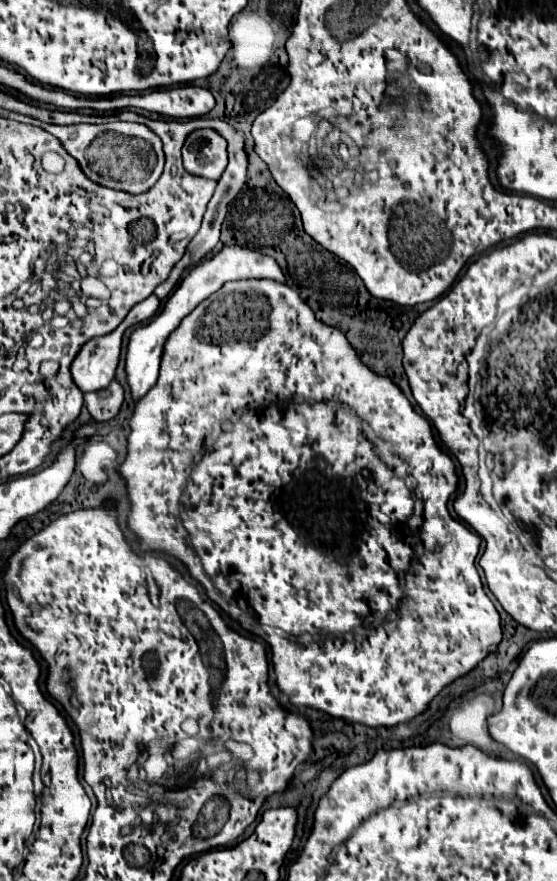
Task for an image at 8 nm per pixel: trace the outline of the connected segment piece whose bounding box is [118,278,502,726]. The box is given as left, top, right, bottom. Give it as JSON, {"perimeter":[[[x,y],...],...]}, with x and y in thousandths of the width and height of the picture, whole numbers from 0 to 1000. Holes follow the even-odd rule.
{"perimeter":[[[452,316],[452,318],[427,318],[427,320],[409,320],[409,322],[402,322],[388,334],[381,334],[381,338],[373,338],[373,341],[366,341],[366,345],[352,347],[352,352],[345,352],[345,356],[338,356],[338,361],[330,361],[330,365],[323,365],[323,370],[302,381],[302,388],[294,390],[294,406],[291,406],[291,415],[287,415],[287,429],[284,429],[284,434],[266,443],[266,447],[262,447],[259,452],[248,454],[248,459],[244,459],[244,463],[241,463],[241,472],[237,472],[237,477],[233,477],[233,486],[237,486],[237,493],[241,493],[241,495],[237,495],[237,493],[230,495],[230,518],[226,518],[223,527],[212,531],[212,536],[215,536],[215,538],[223,540],[223,545],[226,545],[230,563],[233,563],[233,570],[237,570],[237,581],[233,581],[233,586],[230,586],[230,597],[233,597],[233,599],[248,606],[248,611],[255,613],[255,624],[280,624],[280,622],[287,622],[287,624],[294,624],[294,627],[302,627],[302,629],[323,633],[323,636],[334,640],[339,653],[345,653],[346,655],[345,657],[357,661],[359,664],[366,666],[368,672],[372,671],[373,681],[391,688],[391,690],[411,701],[425,704],[431,713],[449,720],[465,721],[469,709],[463,704],[467,704],[474,711],[503,713],[503,715],[510,715],[513,720],[524,720],[524,722],[546,720],[549,724],[564,724],[564,722],[603,724],[603,720],[621,720],[621,726],[618,726],[618,724],[614,724],[614,726],[610,726],[610,724],[607,724],[607,726],[564,726],[564,729],[557,729],[557,731],[539,731],[539,729],[535,729],[535,733],[531,733],[531,731],[524,733],[524,731],[521,731],[524,726],[510,726],[510,724],[485,726],[488,733],[492,733],[492,742],[496,742],[496,745],[517,745],[517,754],[521,754],[521,751],[528,754],[528,756],[492,756],[496,776],[499,776],[499,781],[521,792],[521,797],[528,797],[528,801],[567,804],[567,806],[578,806],[578,808],[585,808],[585,810],[592,810],[592,813],[600,813],[600,815],[618,815],[618,817],[625,817],[625,820],[646,820],[646,822],[657,822],[657,824],[711,824],[711,822],[732,820],[732,817],[740,817],[743,813],[750,813],[754,808],[761,808],[765,801],[768,801],[768,797],[772,797],[801,776],[808,776],[808,774],[819,772],[822,767],[833,767],[837,763],[844,763],[844,760],[876,742],[876,736],[880,736],[883,731],[894,731],[894,729],[901,726],[901,713],[898,713],[894,692],[887,690],[883,681],[873,677],[873,670],[869,670],[865,658],[862,658],[862,654],[858,654],[858,647],[855,647],[855,642],[851,642],[851,636],[855,636],[855,629],[858,629],[858,622],[862,622],[862,608],[858,608],[858,606],[844,606],[844,602],[840,602],[829,593],[819,593],[819,590],[808,586],[804,577],[801,577],[801,570],[804,570],[808,561],[819,556],[819,549],[822,549],[822,540],[819,540],[819,536],[815,536],[815,524],[808,522],[804,515],[797,515],[794,511],[786,511],[786,506],[783,506],[783,502],[779,502],[779,497],[776,497],[776,488],[772,488],[768,477],[743,468],[743,463],[736,461],[732,452],[718,445],[718,440],[715,440],[700,429],[689,429],[689,427],[679,427],[679,425],[664,422],[664,420],[646,411],[639,397],[625,390],[621,381],[618,381],[607,372],[585,370],[585,368],[578,368],[575,363],[567,363],[564,354],[539,341],[539,336],[535,336],[517,322],[496,320],[496,318],[460,318],[460,316]],[[381,356],[388,356],[388,361],[402,361],[402,365],[409,365],[409,375],[438,375],[438,379],[460,379],[460,384],[402,384],[402,388],[381,388],[381,379],[366,379],[366,361],[381,361]],[[485,461],[496,461],[496,463],[503,463],[503,465],[524,465],[524,468],[470,468],[470,465],[481,465]],[[417,470],[431,470],[431,477],[424,477],[420,481],[417,481]],[[384,484],[395,484],[399,490],[395,490],[395,495],[381,502],[377,497],[381,497]],[[675,520],[686,524],[686,529],[682,529],[682,527],[679,527],[679,529],[671,527]],[[711,538],[736,538],[736,540],[743,543],[743,558],[747,558],[750,565],[761,570],[761,595],[750,599],[750,608],[754,608],[754,617],[758,617],[761,627],[758,627],[754,631],[747,631],[747,636],[740,638],[740,647],[736,647],[736,649],[729,649],[729,647],[732,647],[736,636],[740,636],[740,631],[743,631],[743,617],[736,617],[736,613],[729,613],[729,611],[722,611],[722,608],[711,608],[711,599],[707,599],[711,595],[704,595],[704,593],[729,593],[729,586],[740,581],[740,561],[736,561],[736,556],[729,554],[725,545],[715,543]],[[675,588],[689,588],[689,593],[682,593],[682,595],[686,595],[689,604],[697,604],[693,608],[682,608],[679,597],[675,597]],[[711,665],[722,670],[722,677],[693,677],[693,674],[700,674],[704,670],[711,670]],[[388,667],[391,667],[399,674],[406,674],[409,679],[438,681],[438,683],[452,690],[452,695],[463,699],[463,704],[443,691],[433,691],[422,680],[409,683]],[[693,692],[707,692],[707,699],[704,699],[700,704],[689,704]],[[671,706],[682,706],[679,713],[668,711]]]}

